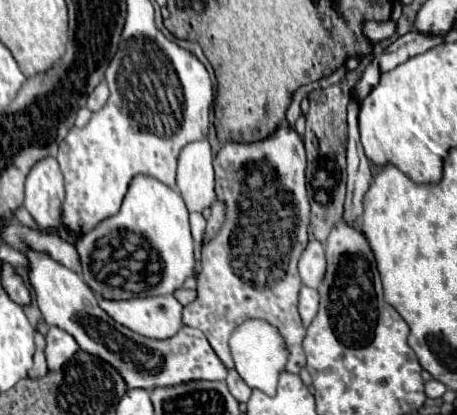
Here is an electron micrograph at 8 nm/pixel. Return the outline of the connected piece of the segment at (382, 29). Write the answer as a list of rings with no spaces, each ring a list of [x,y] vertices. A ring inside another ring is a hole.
[[[366,21],[366,25],[364,25],[366,37],[370,41],[374,41],[374,43],[392,37],[394,31],[396,31],[396,23],[394,21],[386,21],[386,23],[370,23],[370,21]]]

